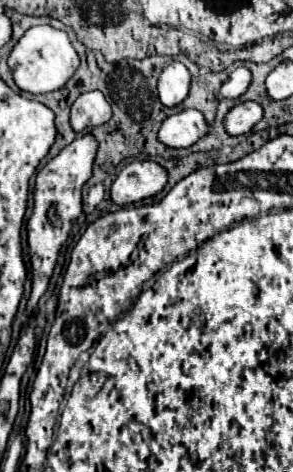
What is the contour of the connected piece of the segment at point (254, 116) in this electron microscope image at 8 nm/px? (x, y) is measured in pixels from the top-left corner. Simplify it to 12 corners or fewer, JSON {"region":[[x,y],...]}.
{"region":[[255,101],[237,103],[225,115],[229,135],[245,135],[261,121]]}

